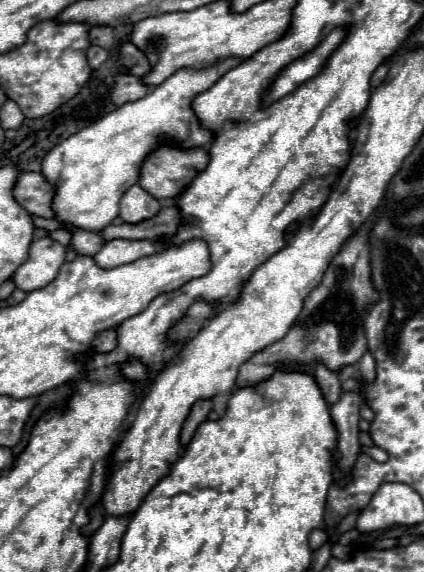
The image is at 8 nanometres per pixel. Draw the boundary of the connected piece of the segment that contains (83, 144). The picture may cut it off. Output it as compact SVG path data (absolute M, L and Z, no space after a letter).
M226 59L212 67L206 67L202 71L190 71L180 69L170 79L166 79L162 85L158 85L154 91L150 91L146 97L126 103L106 117L98 119L96 123L84 127L82 131L70 135L62 143L58 143L54 149L46 153L42 159L42 175L46 181L54 187L54 199L52 199L52 211L56 213L56 221L60 221L68 229L84 229L84 231L102 231L106 225L112 223L112 219L118 215L118 201L120 195L124 195L126 189L130 189L134 183L138 183L140 165L146 159L146 155L158 147L160 139L176 141L184 147L206 147L212 141L212 133L202 129L190 103L192 99L206 91L212 83L216 83L228 69L238 65L238 59Z

